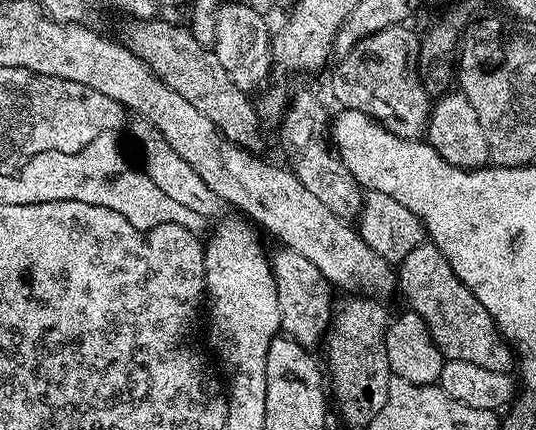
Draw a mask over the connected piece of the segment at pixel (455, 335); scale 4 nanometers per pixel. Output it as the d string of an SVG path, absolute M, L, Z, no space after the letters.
M422 242L416 249L412 249L412 253L408 253L408 257L404 257L401 263L397 264L396 287L400 295L402 291L403 297L406 298L405 306L420 317L424 317L424 325L428 325L428 333L432 333L432 341L436 341L443 360L472 361L472 365L480 365L480 369L489 371L509 372L515 366L516 356L510 344L498 332L494 318L488 313L488 309L484 309L484 305L480 305L480 301L476 301L472 289L468 289L468 285L464 285L464 281L456 277L444 253L440 253L440 249L433 243Z

